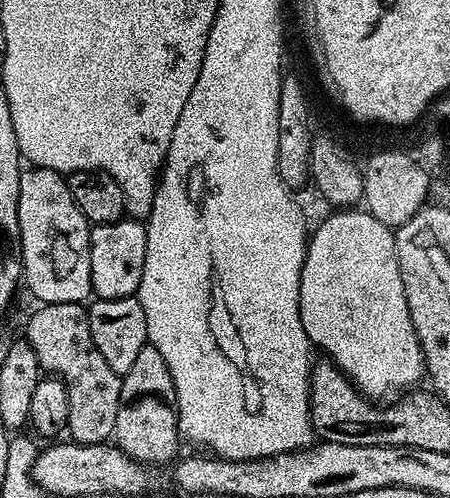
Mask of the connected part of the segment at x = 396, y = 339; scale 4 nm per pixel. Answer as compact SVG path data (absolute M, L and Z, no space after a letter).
M339 209L331 214L335 215L329 216L316 231L314 228L313 234L307 240L307 256L301 269L301 285L299 286L301 325L305 325L305 333L309 337L312 348L319 349L319 347L323 347L324 353L327 354L324 356L355 384L355 388L357 388L360 395L364 397L379 397L375 395L398 396L400 393L414 388L418 384L415 382L419 378L421 380L424 378L425 364L419 338L409 317L409 305L405 301L405 285L401 285L401 273L395 256L395 231L385 226L381 221L377 221L377 217L373 217L365 209Z

